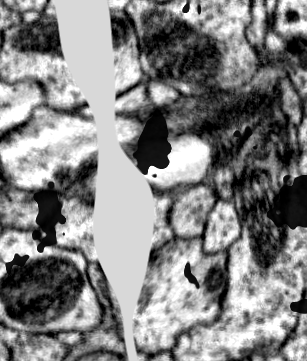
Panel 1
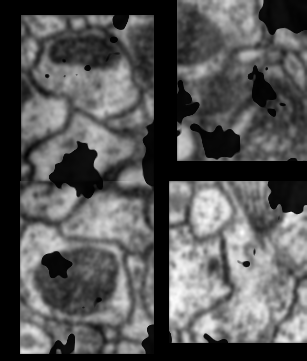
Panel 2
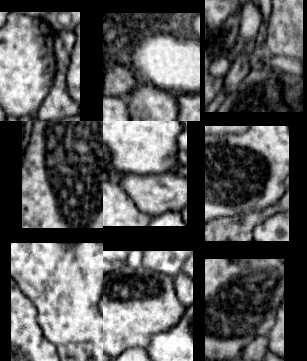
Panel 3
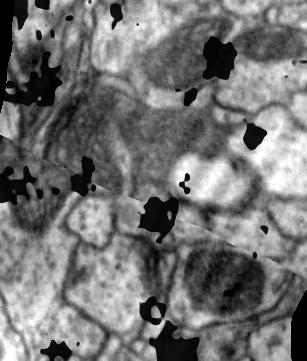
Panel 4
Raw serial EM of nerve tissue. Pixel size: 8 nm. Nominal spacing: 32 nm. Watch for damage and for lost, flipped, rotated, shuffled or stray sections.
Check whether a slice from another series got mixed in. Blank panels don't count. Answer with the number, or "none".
none

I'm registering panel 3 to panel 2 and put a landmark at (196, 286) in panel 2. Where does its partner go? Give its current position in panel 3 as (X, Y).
(0, 76)

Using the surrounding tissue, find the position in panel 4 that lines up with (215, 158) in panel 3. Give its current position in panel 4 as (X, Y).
(210, 264)

